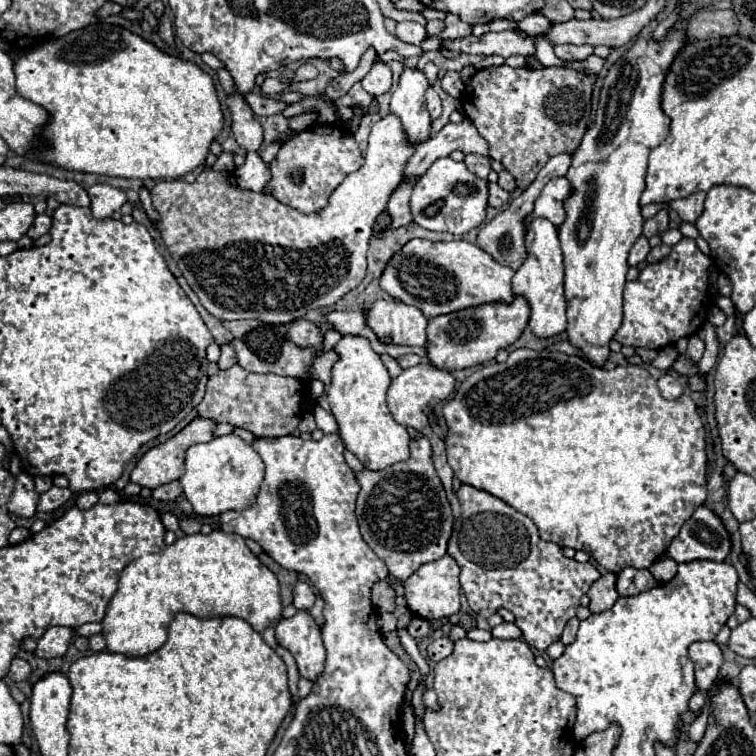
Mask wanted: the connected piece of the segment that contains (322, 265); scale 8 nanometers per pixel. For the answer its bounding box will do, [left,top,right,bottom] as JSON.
[151,115,415,325]

